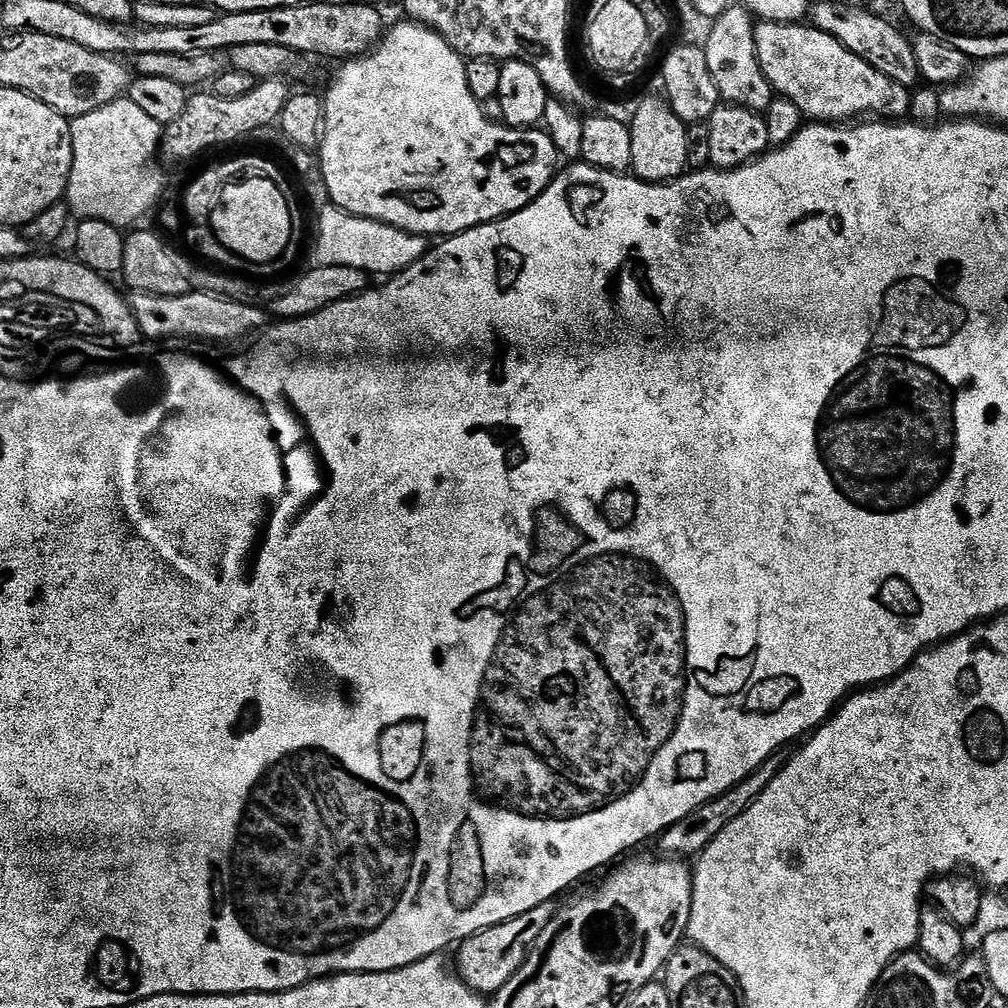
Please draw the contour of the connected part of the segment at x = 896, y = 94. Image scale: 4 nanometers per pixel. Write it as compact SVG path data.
M760 20L754 30L754 42L758 50L758 62L770 82L773 93L794 102L794 106L798 106L798 110L802 110L802 114L809 121L825 124L852 122L863 117L860 116L863 112L873 112L876 115L873 117L887 118L892 122L908 116L912 97L910 89L906 86L898 86L894 78L886 78L882 70L874 70L870 62L858 58L858 54L846 50L842 42L838 42L833 36L816 27L804 22L783 24L773 20Z

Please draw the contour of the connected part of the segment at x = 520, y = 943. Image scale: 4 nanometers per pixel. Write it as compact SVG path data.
M549 902L530 910L526 914L522 914L518 918L507 920L504 924L482 930L468 940L463 941L459 945L458 951L460 953L457 954L456 960L454 956L454 968L460 979L466 982L466 986L470 986L481 994L494 994L498 990L502 990L502 986L506 986L506 982L510 982L510 978L514 978L514 974L518 974L521 966L528 961L529 952L532 951L536 941L544 935L548 925L555 918L557 911L557 905Z

